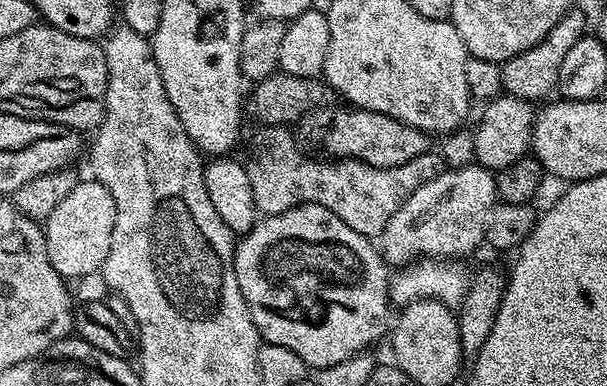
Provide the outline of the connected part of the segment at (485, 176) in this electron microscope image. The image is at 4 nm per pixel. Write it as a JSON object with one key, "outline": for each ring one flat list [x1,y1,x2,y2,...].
{"outline":[[475,162,466,168,440,172,431,182,419,186,419,190,391,214,391,222,387,222,379,237,379,251,386,265,397,270,426,258,466,258,477,247,482,247,487,214,496,203,497,182,490,169]]}

